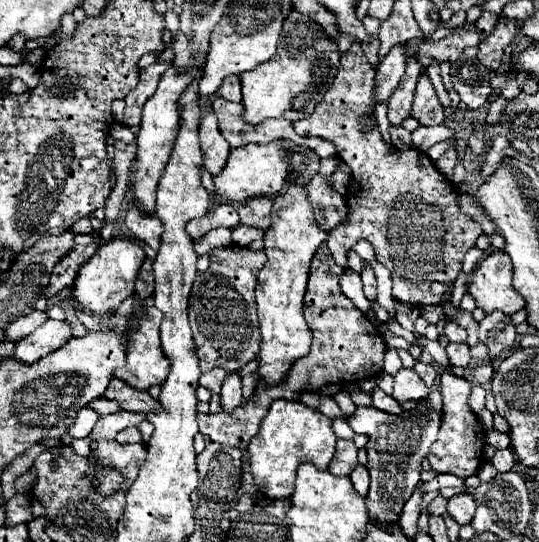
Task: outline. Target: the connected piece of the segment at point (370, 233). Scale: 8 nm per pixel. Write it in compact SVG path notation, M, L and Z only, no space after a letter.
M355 43L345 55L341 55L339 73L323 101L307 119L293 123L299 135L317 135L331 141L339 159L353 169L351 185L347 189L347 225L339 225L329 233L327 247L335 263L347 267L351 243L367 239L377 253L377 261L391 271L393 297L419 307L443 305L451 321L465 327L469 333L467 345L473 347L479 343L477 321L471 313L461 309L453 311L451 303L441 303L441 297L431 291L431 283L453 283L457 279L465 253L475 247L483 229L475 219L461 211L453 183L435 169L423 151L389 147L381 139L379 127L373 127L367 133L361 131L361 117L367 115L373 105L373 87L375 69L363 55L361 45Z

